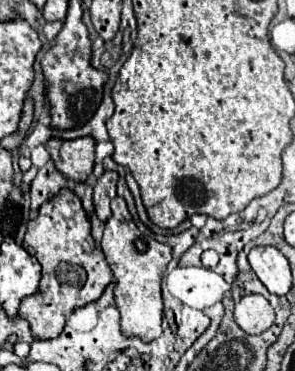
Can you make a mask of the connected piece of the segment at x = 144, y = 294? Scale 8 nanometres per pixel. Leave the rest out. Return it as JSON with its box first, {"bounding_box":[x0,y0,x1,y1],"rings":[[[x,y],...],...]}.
{"bounding_box":[101,197,171,343],"rings":[[[115,197],[111,201],[111,219],[105,223],[105,231],[101,237],[101,251],[115,275],[115,307],[121,313],[121,333],[125,337],[139,337],[149,343],[157,339],[163,319],[163,299],[161,299],[161,277],[171,261],[171,247],[159,243],[155,239],[145,239],[143,233],[133,223],[125,199]]]}

